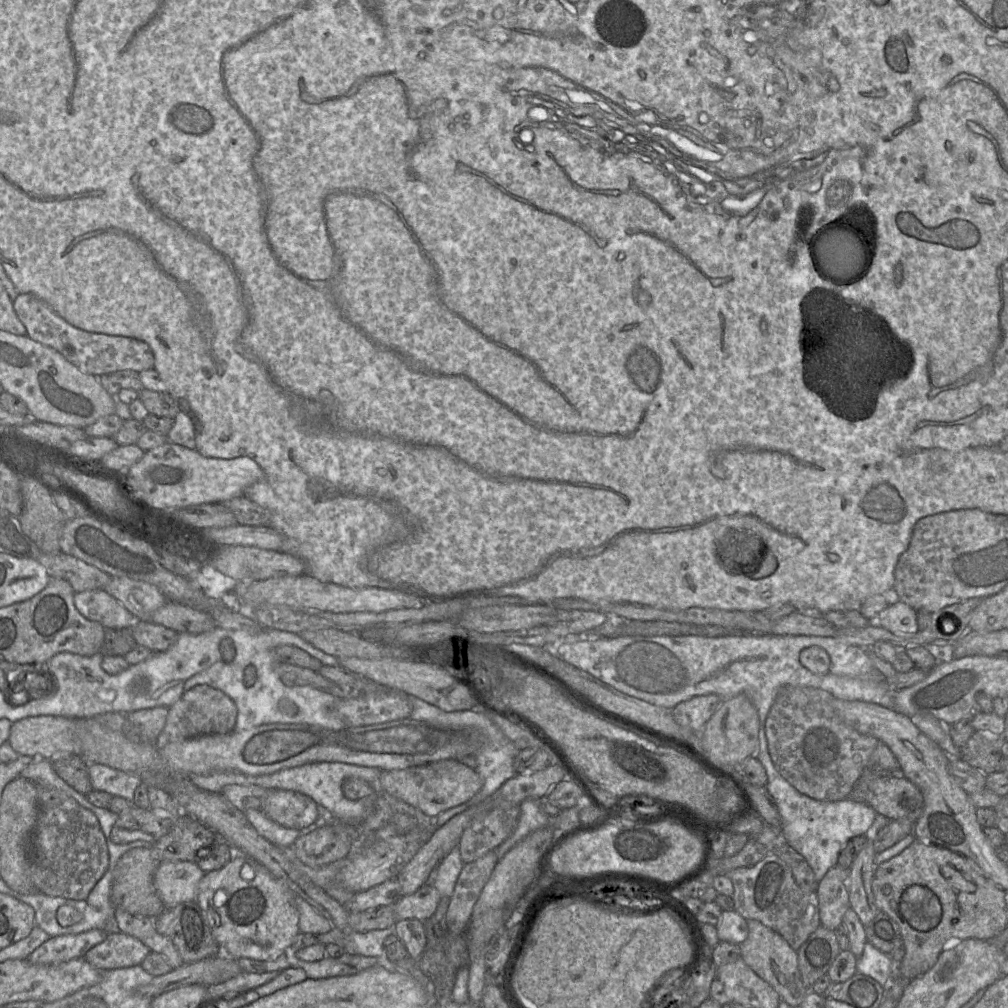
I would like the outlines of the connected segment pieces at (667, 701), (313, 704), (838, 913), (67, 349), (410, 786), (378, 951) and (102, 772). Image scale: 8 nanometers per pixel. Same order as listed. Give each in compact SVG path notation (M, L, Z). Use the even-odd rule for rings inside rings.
M696 635L684 636L620 636L614 638L600 637L592 640L555 645L552 649L564 661L580 668L618 691L660 706L673 709L680 702L695 696L715 694L728 699L744 694L754 705L759 717L758 741L760 748L768 748L765 721L780 688L784 686L816 688L820 679L804 668L799 662L800 652L808 647L818 646L830 657L830 673L837 676L860 677L871 675L875 682L886 681L886 678L873 666L868 656L869 649L843 644L835 637L805 635L729 635L721 637L705 637Z
M222 628L222 630L229 632L230 638L224 638L220 642L219 648L220 648L220 652L221 652L221 657L215 664L210 666L209 668L193 675L191 678L189 678L184 684L183 693L187 692L188 690L190 690L191 688L193 688L194 686L197 686L197 685L208 685L212 688L222 691L229 698L232 699L232 701L235 703L235 705L237 707L237 711L238 711L237 718L236 718L236 723L235 723L235 727L233 730L236 732L246 731L246 730L252 729L254 727L257 727L260 725L267 725L267 724L305 724L305 725L310 725L310 726L319 726L323 729L327 729L327 730L331 730L331 731L339 731L339 730L347 728L347 725L338 717L337 701L339 700L339 698L332 695L331 693L327 693L323 690L315 689L311 686L299 686L299 685L287 686L281 681L281 679L279 678L279 676L277 675L277 673L275 671L276 663L278 662L278 660L276 659L276 656L275 656L275 648L280 645L291 645L291 646L297 647L297 648L303 650L304 652L306 652L311 657L319 660L322 665L328 665L328 666L338 665L339 660L337 657L329 655L329 654L315 648L313 645L311 645L310 643L303 640L299 636L299 634L292 633L292 632L281 631L281 630L276 630L276 629L267 629L267 628L261 628L260 631L258 631L258 632L247 632L247 631L243 631L243 630L227 630L227 629L223 629L223 628ZM233 648L235 648L235 650L239 650L238 658L235 658Z
M838 865L829 869L817 888L821 925L836 930L843 923L843 916L850 908L847 878L849 868Z
M18 294L13 301L13 308L32 340L57 350L86 374L100 377L121 370L139 373L154 367L154 354L147 343L130 337L91 333L76 328L32 294Z
M442 760L407 769L382 771L379 782L382 791L431 817L467 802L481 790L484 783L475 768L457 760Z
M394 925L380 930L350 932L346 947L344 948L345 952L375 957L377 959L380 955L386 955L383 942L391 934L395 934Z
M88 764L93 790L107 792L133 803L135 790L142 784L138 775L102 764Z

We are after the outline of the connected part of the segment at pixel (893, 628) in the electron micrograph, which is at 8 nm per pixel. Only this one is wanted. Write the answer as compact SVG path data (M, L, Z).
M901 601L889 604L877 621L870 624L877 624L895 635L918 632L917 612Z

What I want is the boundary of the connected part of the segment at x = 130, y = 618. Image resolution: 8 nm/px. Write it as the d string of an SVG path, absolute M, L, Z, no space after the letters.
M103 589L77 592L73 600L86 619L100 623L105 629L130 629L140 621Z

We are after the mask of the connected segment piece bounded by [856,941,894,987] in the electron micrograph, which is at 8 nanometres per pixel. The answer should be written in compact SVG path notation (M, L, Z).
M867 941L862 955L857 959L856 971L870 976L884 987L894 974L894 961Z

